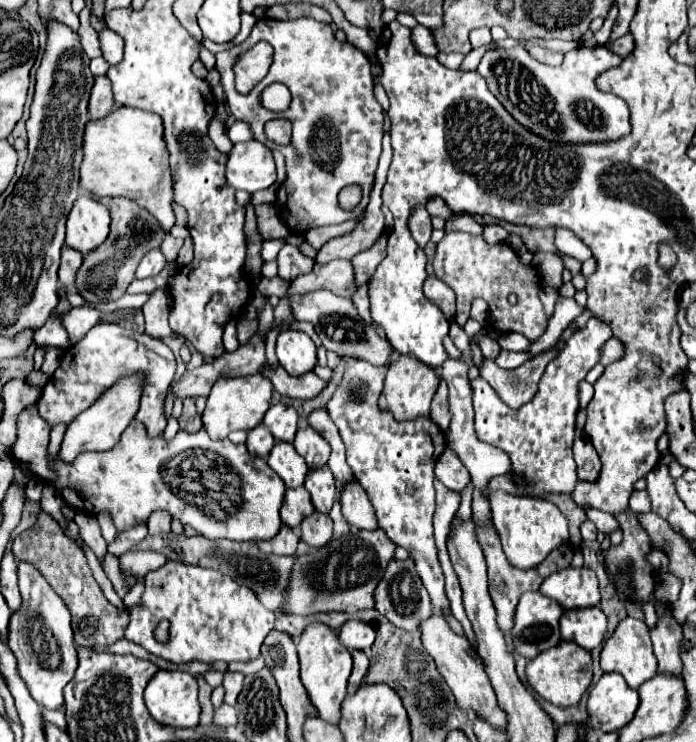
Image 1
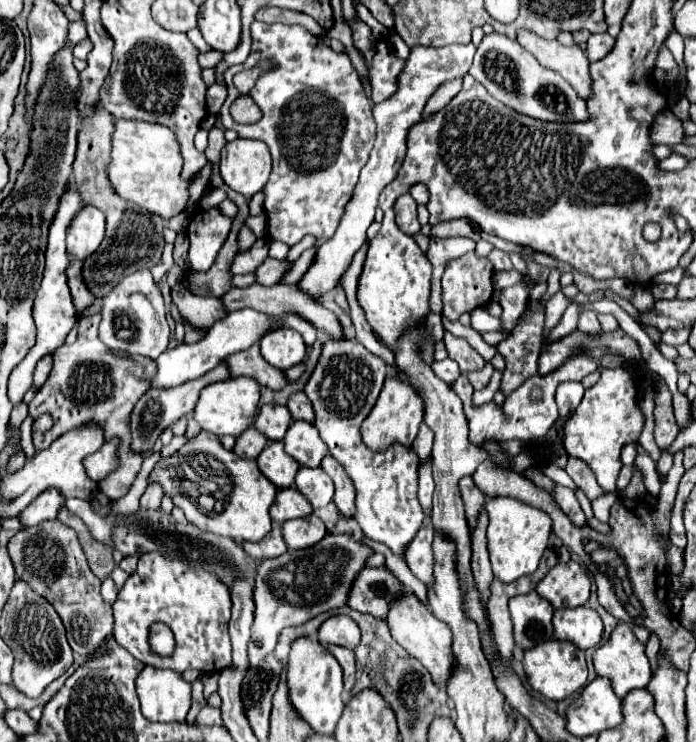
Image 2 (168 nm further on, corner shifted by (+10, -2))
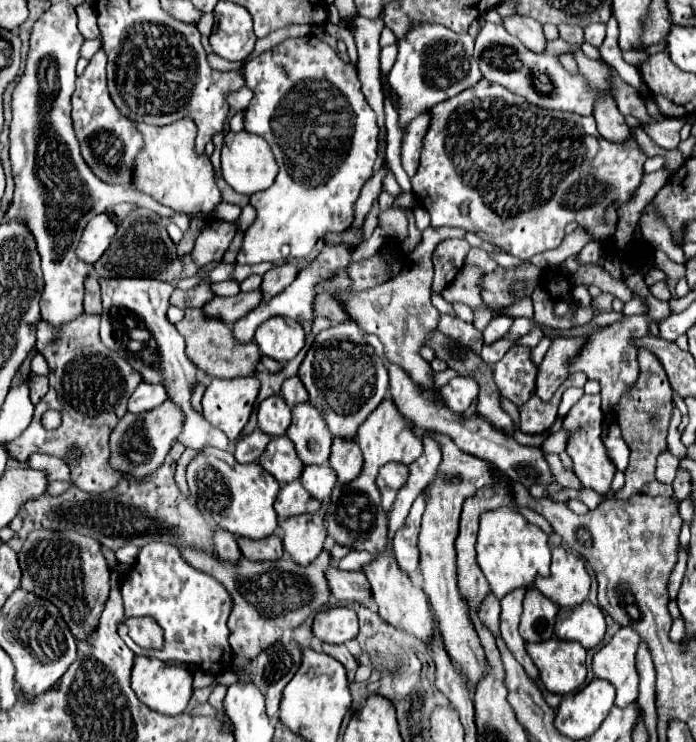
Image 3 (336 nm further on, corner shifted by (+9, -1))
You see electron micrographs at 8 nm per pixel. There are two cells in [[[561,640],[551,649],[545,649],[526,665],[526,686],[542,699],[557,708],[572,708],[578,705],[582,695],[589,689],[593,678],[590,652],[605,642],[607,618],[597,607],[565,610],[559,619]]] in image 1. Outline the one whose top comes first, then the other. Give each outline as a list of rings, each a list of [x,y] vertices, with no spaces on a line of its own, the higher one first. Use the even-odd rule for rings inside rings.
[[[597,607],[565,610],[559,619],[561,640],[573,641],[591,652],[605,642],[607,618]]]
[[[560,640],[551,649],[545,649],[526,665],[526,686],[542,699],[557,708],[572,708],[578,705],[582,695],[589,689],[593,678],[590,652],[573,641]]]

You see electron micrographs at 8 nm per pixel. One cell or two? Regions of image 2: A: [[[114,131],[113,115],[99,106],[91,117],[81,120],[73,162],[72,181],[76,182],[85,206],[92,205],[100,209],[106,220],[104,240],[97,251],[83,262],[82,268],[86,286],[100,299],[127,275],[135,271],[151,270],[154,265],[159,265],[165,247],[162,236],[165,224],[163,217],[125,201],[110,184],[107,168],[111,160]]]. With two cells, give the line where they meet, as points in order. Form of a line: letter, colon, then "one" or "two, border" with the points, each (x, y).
A: one

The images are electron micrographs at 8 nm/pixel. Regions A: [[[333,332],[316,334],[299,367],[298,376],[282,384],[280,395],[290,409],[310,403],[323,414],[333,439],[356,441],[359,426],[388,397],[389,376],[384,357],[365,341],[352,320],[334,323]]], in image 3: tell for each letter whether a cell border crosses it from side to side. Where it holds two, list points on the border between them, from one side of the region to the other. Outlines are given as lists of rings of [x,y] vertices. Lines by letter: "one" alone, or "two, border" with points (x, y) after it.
A: two, border (298, 376), (307, 392), (308, 402)

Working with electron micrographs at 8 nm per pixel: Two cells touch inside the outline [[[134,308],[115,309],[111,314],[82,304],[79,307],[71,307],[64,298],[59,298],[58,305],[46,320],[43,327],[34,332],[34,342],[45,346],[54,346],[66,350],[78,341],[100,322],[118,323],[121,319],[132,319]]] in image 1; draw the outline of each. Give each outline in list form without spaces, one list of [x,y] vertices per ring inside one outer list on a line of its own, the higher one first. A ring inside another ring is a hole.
[[[59,298],[58,305],[51,314],[51,317],[46,320],[43,327],[39,327],[34,332],[34,342],[45,346],[54,346],[66,350],[71,347],[71,342],[68,333],[63,328],[59,316],[63,314],[64,309],[71,308],[68,301],[64,298]]]
[[[82,304],[79,307],[64,309],[63,314],[58,318],[69,335],[71,345],[76,345],[94,325],[100,324],[100,322],[118,323],[121,319],[132,319],[133,317],[134,308],[115,309],[109,315],[89,304]]]

